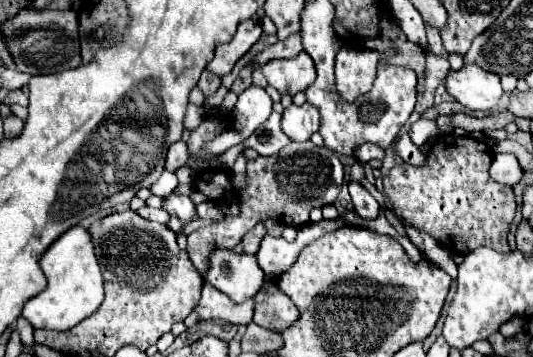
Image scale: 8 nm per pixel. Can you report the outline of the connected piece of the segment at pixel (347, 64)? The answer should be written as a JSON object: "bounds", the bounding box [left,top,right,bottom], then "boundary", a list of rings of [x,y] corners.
{"bounds":[335,47,377,103],"boundary":[[[341,47],[335,57],[335,87],[341,99],[353,103],[359,95],[371,91],[377,69],[377,51]]]}

